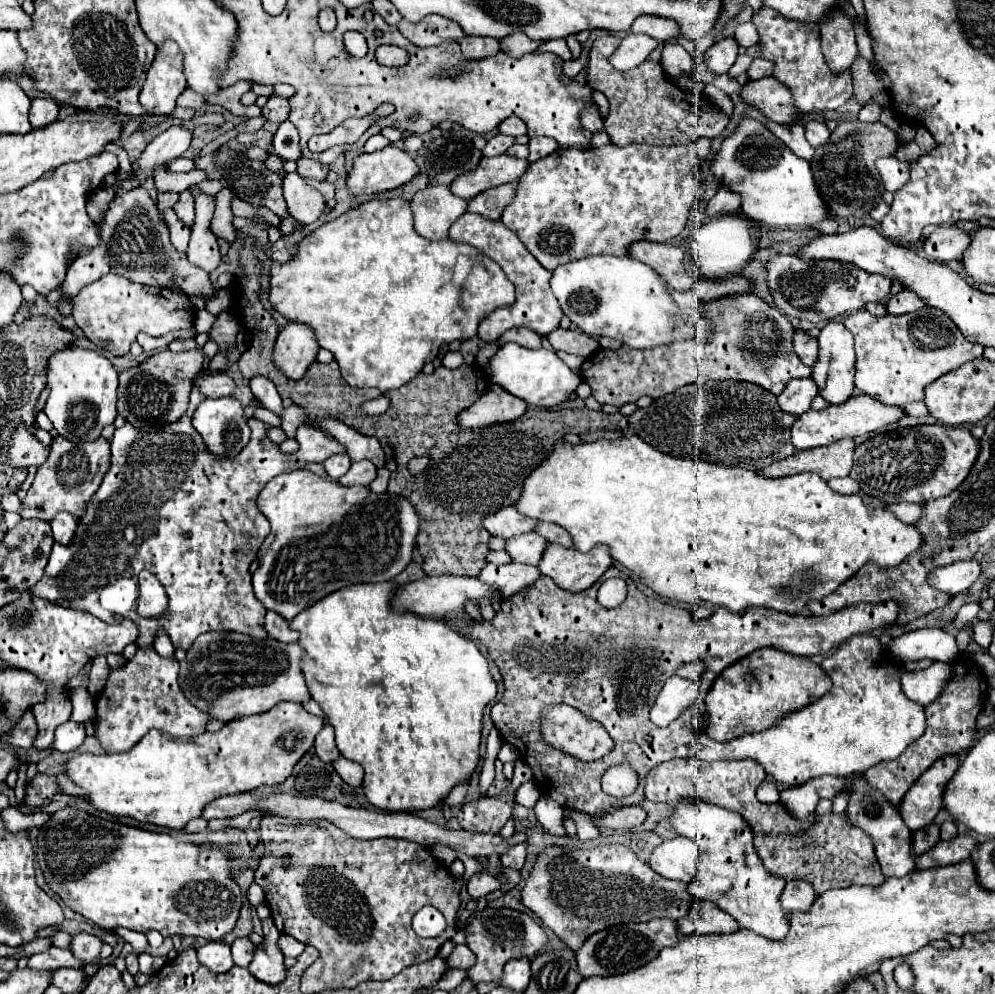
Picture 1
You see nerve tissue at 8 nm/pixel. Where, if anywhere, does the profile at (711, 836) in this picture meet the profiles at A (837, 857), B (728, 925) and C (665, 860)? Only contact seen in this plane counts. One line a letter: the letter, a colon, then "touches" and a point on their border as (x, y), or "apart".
A: touches (749, 825)
B: touches (720, 909)
C: touches (698, 855)

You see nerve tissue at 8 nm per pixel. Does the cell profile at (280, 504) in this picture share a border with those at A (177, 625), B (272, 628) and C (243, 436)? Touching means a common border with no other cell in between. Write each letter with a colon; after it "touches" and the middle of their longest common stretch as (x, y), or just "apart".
A: touches (261, 512)
B: touches (279, 614)
C: apart

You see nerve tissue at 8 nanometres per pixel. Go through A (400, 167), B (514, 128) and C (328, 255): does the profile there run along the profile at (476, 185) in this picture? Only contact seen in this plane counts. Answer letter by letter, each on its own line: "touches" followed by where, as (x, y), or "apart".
A: apart
B: apart
C: apart

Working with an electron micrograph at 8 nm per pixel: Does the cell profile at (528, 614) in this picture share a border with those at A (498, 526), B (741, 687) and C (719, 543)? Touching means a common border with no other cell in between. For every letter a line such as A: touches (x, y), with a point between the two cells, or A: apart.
A: apart
B: touches (768, 647)
C: touches (754, 607)

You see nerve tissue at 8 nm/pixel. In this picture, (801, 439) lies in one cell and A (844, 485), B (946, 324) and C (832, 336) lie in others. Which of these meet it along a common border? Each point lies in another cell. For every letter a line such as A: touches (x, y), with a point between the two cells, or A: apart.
A: apart
B: touches (880, 401)
C: touches (842, 403)

